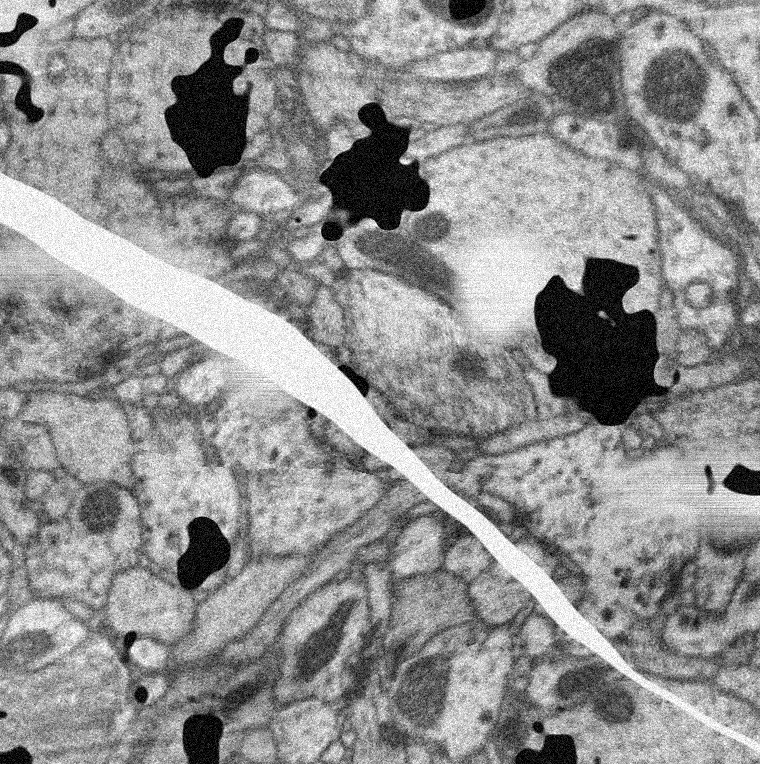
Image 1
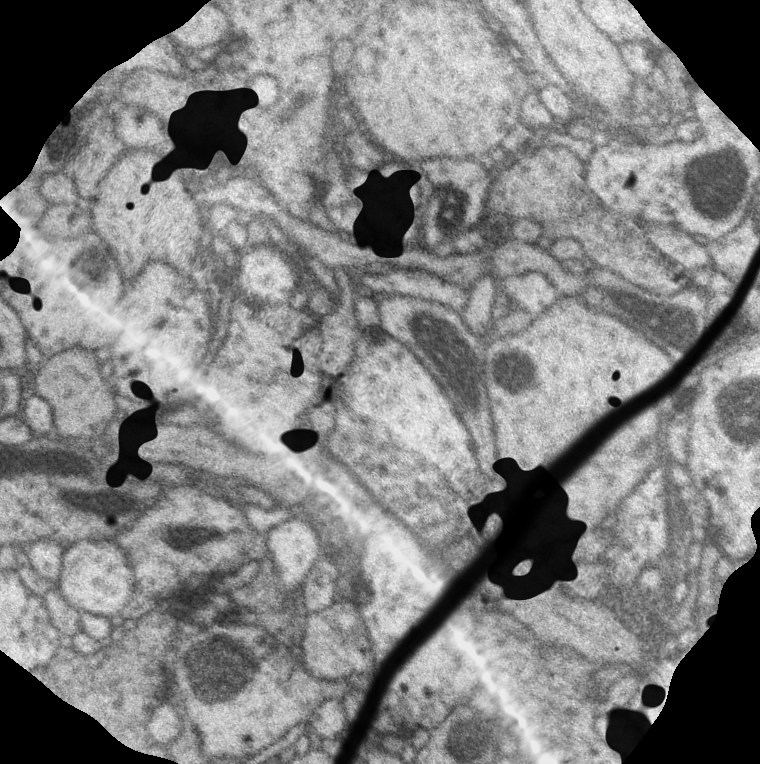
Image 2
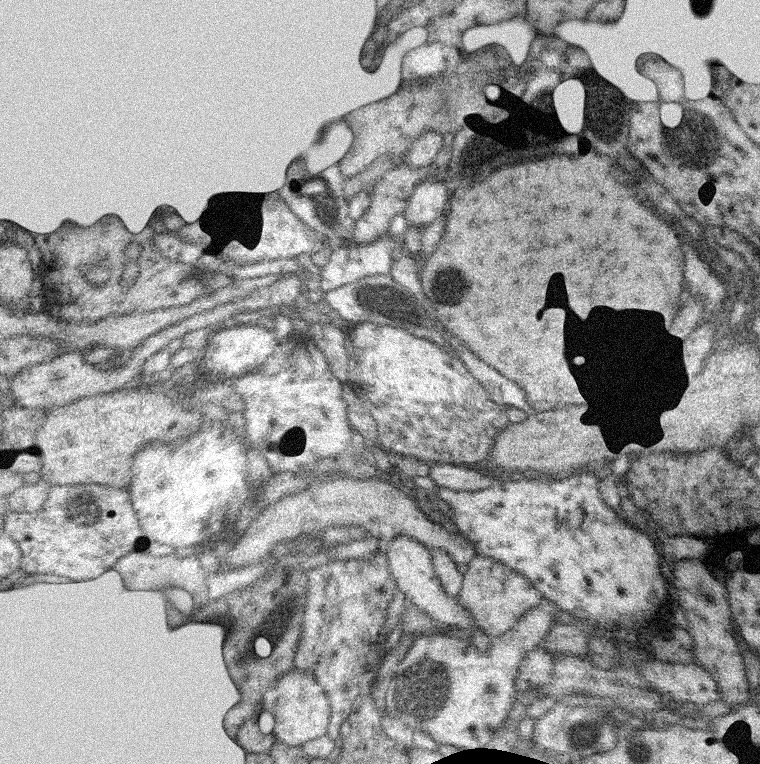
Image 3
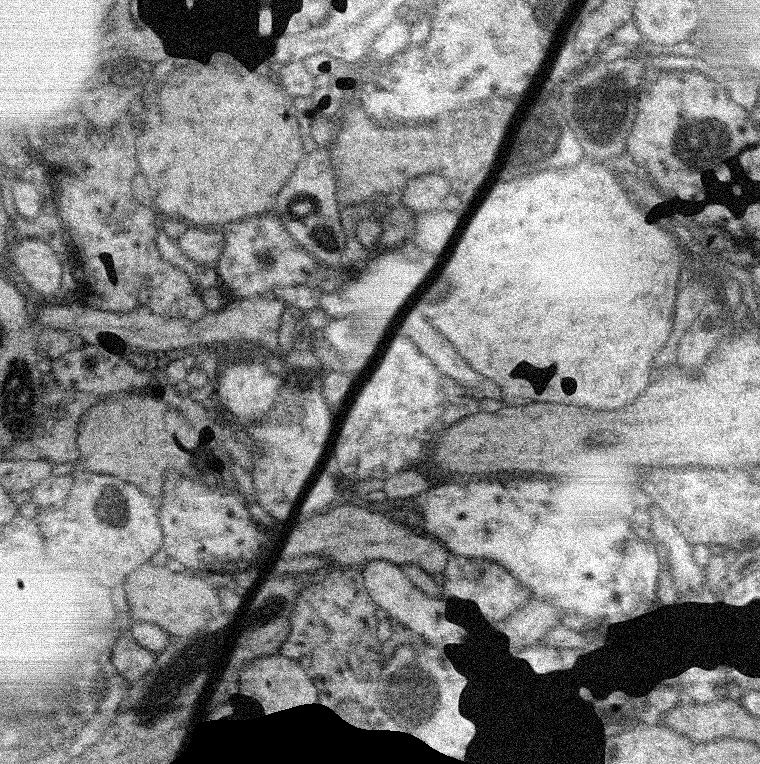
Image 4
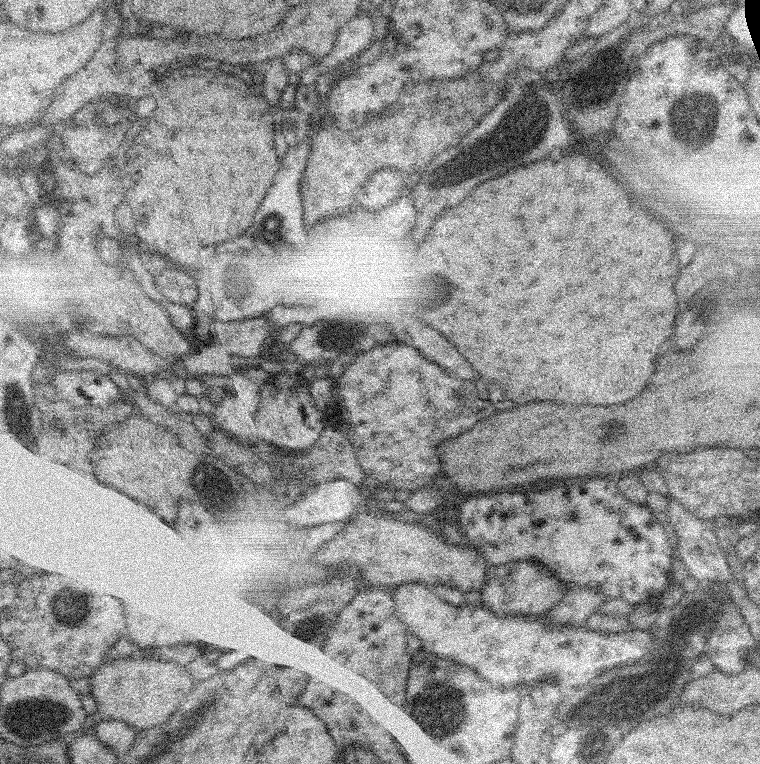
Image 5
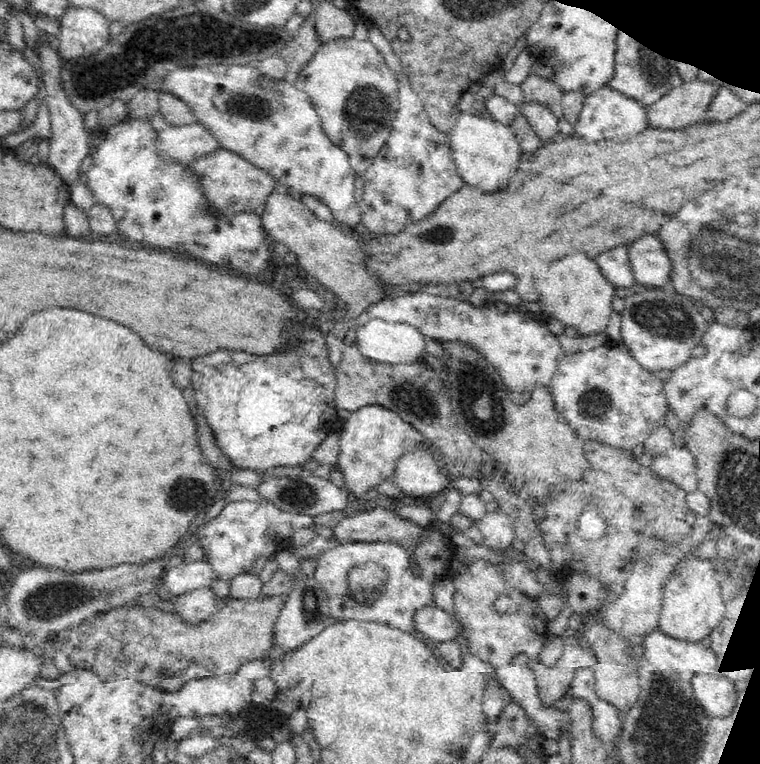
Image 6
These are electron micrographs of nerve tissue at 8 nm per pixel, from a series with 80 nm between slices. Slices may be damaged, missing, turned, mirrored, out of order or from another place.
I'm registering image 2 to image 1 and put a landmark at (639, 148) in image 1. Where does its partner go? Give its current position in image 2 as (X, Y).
(681, 417)

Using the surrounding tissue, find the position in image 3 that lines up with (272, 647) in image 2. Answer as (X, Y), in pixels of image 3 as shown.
(450, 645)

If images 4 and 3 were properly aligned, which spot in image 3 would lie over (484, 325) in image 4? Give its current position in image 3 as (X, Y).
(498, 326)

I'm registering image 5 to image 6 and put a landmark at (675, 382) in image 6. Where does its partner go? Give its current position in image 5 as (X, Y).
(7, 666)

